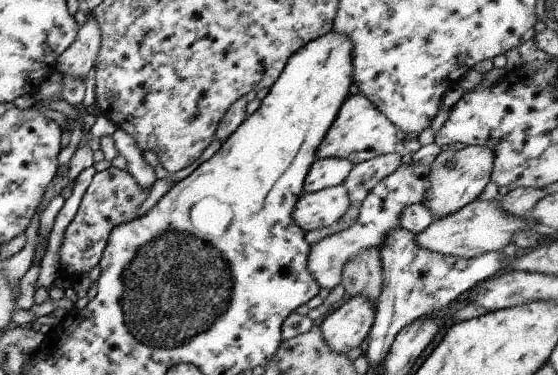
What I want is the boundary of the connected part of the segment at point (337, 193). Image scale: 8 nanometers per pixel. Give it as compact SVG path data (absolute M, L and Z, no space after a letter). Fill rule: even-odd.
M343 184L321 189L299 197L293 219L306 232L336 226L352 204Z

